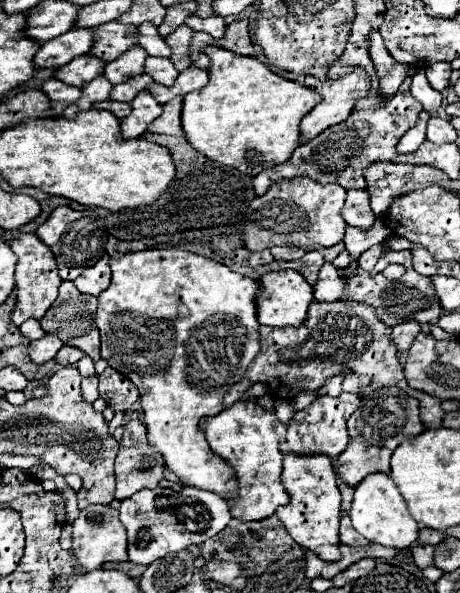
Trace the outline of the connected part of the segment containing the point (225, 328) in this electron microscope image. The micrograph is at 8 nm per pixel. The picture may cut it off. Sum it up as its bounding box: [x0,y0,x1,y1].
[95,249,259,497]

